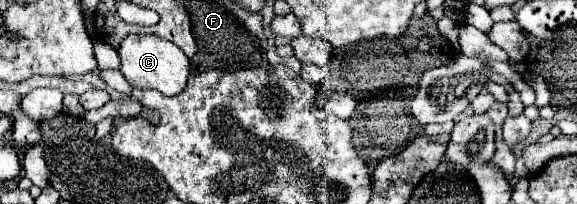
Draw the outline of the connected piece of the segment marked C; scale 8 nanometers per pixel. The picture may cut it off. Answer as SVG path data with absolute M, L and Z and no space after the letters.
M129 34L127 38L123 38L117 52L121 58L121 74L133 88L151 88L159 90L165 96L175 96L187 84L189 58L183 54L179 46L171 44L169 40L145 34Z

